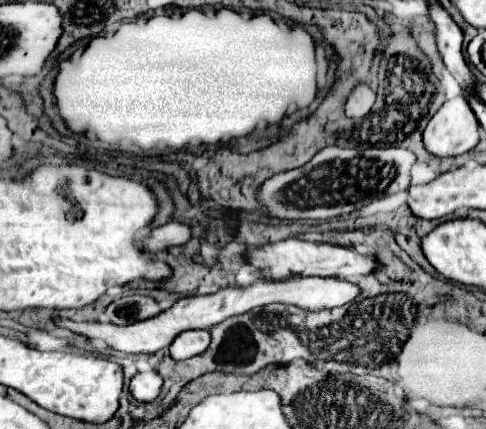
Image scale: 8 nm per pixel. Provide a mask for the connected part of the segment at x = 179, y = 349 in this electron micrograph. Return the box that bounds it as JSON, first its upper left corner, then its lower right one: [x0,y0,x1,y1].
[169,330,209,360]

